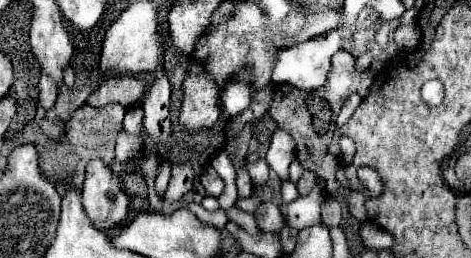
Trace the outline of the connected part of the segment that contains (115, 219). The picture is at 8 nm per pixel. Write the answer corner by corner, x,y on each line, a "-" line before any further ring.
103,160
89,162
81,198
85,214
97,230
111,230
129,214
131,198
121,190
117,176

